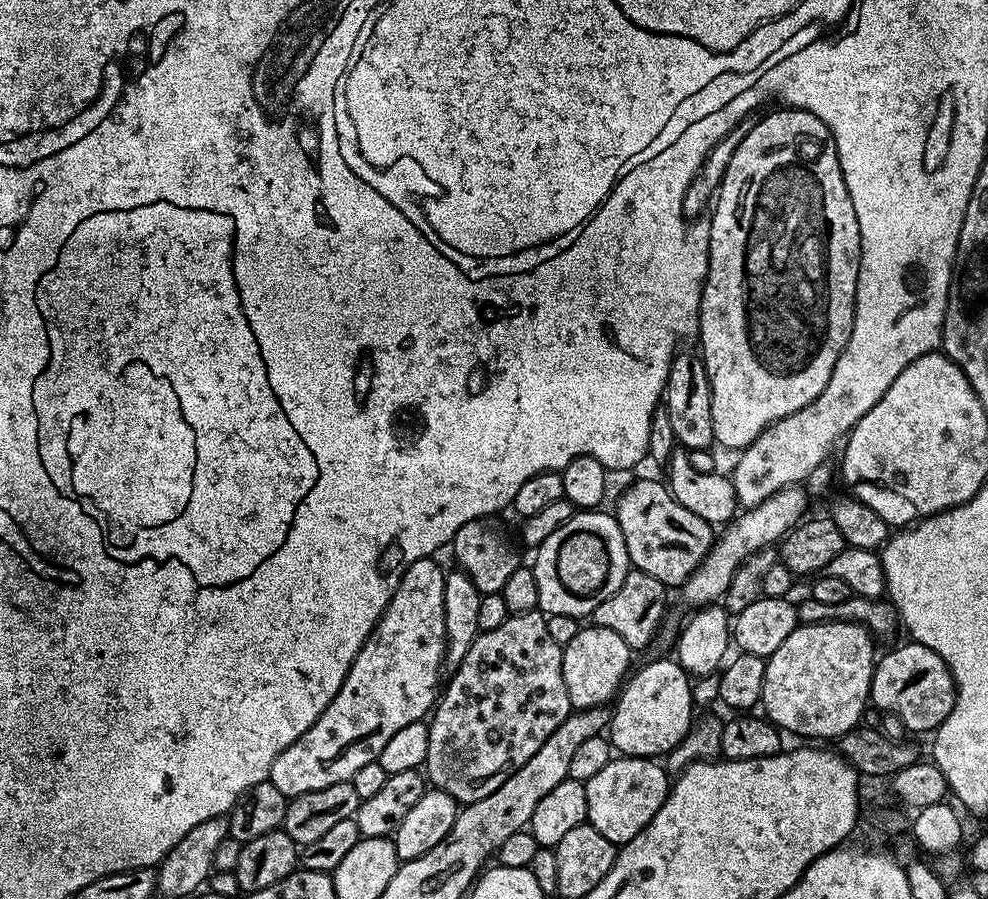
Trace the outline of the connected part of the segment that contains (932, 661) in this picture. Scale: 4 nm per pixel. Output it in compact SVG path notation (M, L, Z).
M915 642L907 643L877 659L872 670L870 704L873 709L881 708L881 713L897 716L909 733L932 734L956 705L956 683L937 652Z

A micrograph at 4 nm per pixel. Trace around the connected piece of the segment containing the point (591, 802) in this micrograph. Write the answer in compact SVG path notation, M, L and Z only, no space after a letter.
M614 758L594 778L584 784L588 799L587 823L611 840L623 846L633 840L654 818L670 791L670 776L652 758Z

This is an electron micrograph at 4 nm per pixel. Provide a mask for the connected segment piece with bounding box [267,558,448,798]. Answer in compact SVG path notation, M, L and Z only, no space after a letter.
M432 558L419 560L404 571L380 621L366 638L362 650L358 650L358 658L354 658L342 682L342 690L334 694L334 702L326 706L318 722L314 722L314 726L310 726L310 730L306 730L298 742L286 746L286 750L274 758L274 766L270 766L267 780L278 786L284 796L293 798L308 795L314 791L324 791L335 783L351 781L352 776L362 770L362 766L379 761L382 746L386 746L386 742L390 742L390 738L394 738L402 726L424 720L433 711L438 700L438 685L441 683L444 647L448 645L444 585L446 572L434 561Z

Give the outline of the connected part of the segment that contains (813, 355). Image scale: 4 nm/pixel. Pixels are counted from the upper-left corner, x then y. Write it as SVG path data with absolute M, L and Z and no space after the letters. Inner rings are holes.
M785 107L784 112L772 112L759 117L753 129L742 139L741 145L726 166L719 191L714 197L711 209L712 220L708 224L708 277L704 280L704 293L700 303L699 355L702 357L712 391L711 413L713 415L714 440L724 448L743 450L758 438L764 430L780 419L794 415L809 406L826 390L830 374L846 346L852 333L852 319L856 313L856 283L860 273L860 231L846 182L842 178L840 159L836 153L836 143L830 130L814 114L803 112L801 108Z

